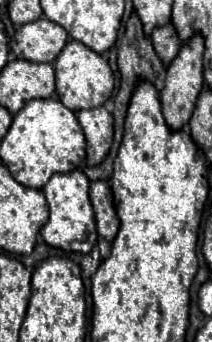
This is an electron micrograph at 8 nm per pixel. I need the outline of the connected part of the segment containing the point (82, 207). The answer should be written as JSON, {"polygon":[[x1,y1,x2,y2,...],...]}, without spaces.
{"polygon":[[73,170,69,174,53,174,51,180,43,186,43,194,49,206,49,220,41,228,43,240,67,252,91,252,91,248,97,244,97,228,89,200,89,178,81,170]]}

